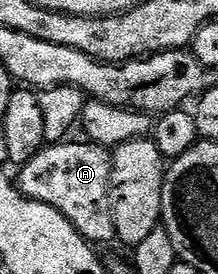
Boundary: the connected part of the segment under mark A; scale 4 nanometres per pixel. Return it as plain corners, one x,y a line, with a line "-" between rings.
65,140
55,144
45,145
43,150
32,157
26,165
19,167
18,185
23,194
30,200
38,200
42,204
50,204
74,228
89,244
96,242
117,241
116,229
114,228
114,216
112,215
112,156
109,147
98,146
92,141
81,140
82,142
72,142

